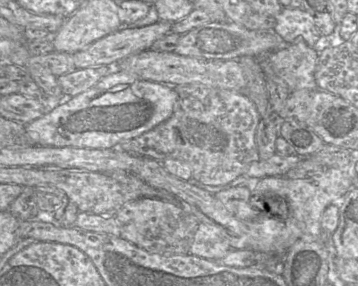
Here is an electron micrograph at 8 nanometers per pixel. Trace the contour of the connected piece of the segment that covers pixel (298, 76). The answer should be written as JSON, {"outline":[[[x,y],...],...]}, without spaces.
{"outline":[[[299,40],[266,55],[259,61],[269,61],[274,73],[288,86],[290,91],[318,89],[315,68],[319,53],[304,40]]]}

